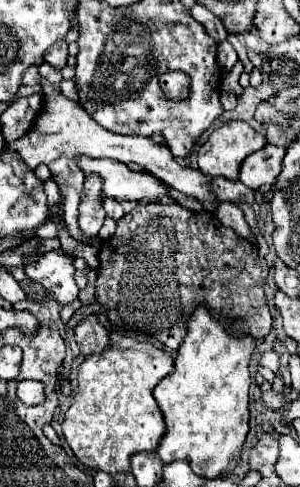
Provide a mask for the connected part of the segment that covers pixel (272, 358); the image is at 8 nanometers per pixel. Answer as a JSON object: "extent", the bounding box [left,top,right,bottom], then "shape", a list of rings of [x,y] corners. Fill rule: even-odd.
{"extent":[260,350,282,374],"shape":[[[268,350],[268,352],[262,354],[262,358],[260,358],[260,366],[270,368],[274,374],[278,374],[278,372],[282,370],[282,366],[280,366],[280,356],[278,356],[274,350]]]}

